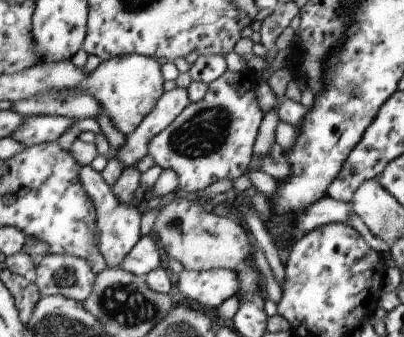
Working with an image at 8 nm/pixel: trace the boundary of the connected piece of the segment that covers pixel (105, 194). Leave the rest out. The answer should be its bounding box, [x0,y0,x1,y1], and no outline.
[79,165,141,269]

